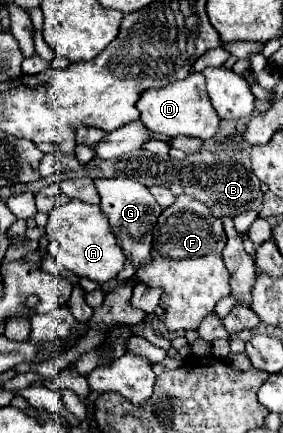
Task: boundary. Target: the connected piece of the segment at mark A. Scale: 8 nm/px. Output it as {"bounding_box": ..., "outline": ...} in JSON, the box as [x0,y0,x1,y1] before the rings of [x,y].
{"bounding_box":[46,198,124,282],"outline":[[[78,198],[68,200],[62,206],[56,206],[48,216],[46,236],[50,240],[48,252],[72,274],[86,276],[94,282],[108,282],[124,268],[124,252],[112,236],[112,228],[100,206],[82,202]]]}

